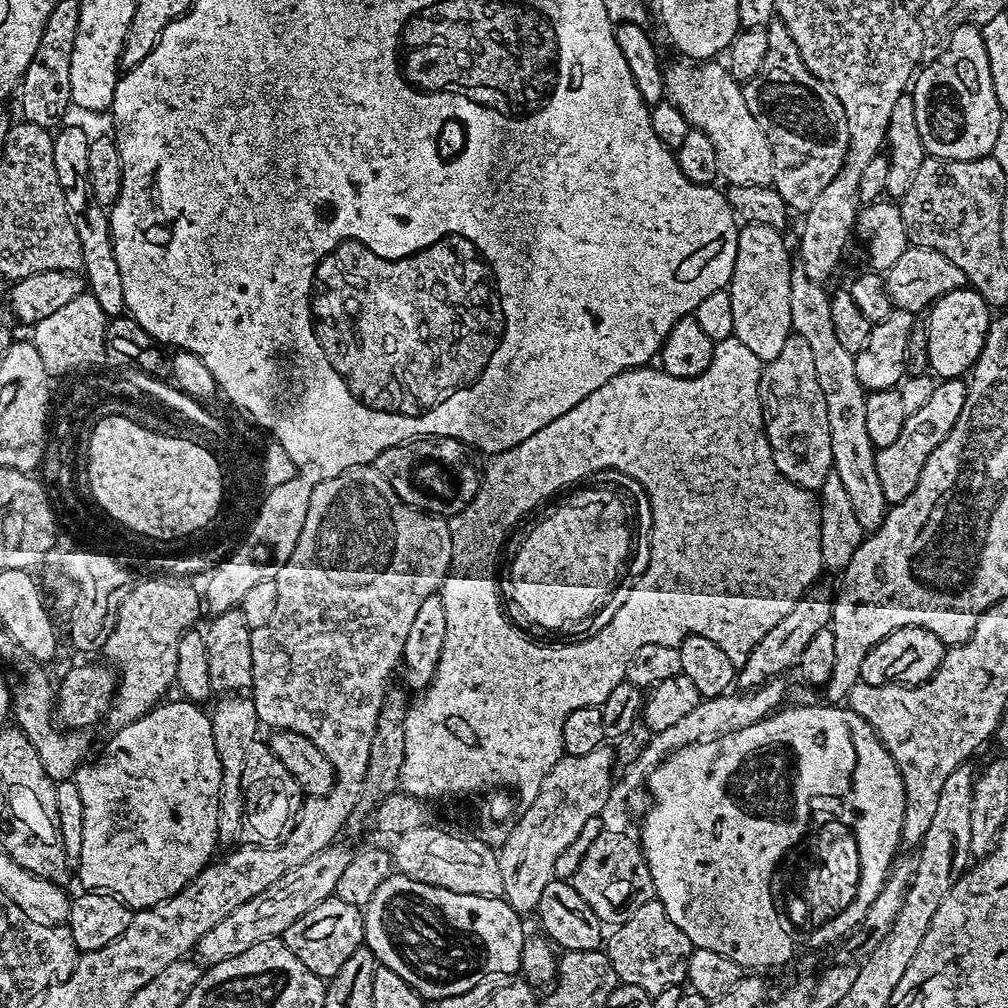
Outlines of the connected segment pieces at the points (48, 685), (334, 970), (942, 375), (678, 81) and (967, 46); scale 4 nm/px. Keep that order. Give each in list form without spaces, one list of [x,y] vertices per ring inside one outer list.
[[[28,666],[24,673],[20,676],[20,681],[15,681],[14,691],[12,694],[12,711],[11,715],[14,717],[15,727],[20,728],[30,738],[30,742],[34,746],[34,750],[38,750],[38,758],[42,758],[42,770],[46,770],[48,777],[53,782],[59,782],[61,780],[70,780],[75,777],[76,771],[80,768],[80,765],[85,763],[86,757],[84,756],[88,752],[88,736],[89,733],[84,730],[65,730],[63,727],[55,728],[52,725],[54,721],[54,709],[56,707],[56,689],[57,685],[52,684],[52,680],[43,672],[43,667],[40,666]]]
[[[333,894],[318,902],[314,910],[306,910],[302,918],[290,922],[282,939],[284,945],[300,959],[302,966],[306,966],[306,970],[321,978],[331,978],[342,970],[346,958],[350,958],[350,954],[364,944],[364,918],[361,909],[350,906],[350,902],[342,902]]]
[[[965,286],[942,294],[936,303],[927,309],[928,321],[928,366],[933,377],[940,380],[959,380],[967,377],[976,359],[982,354],[988,327],[994,319],[990,305],[975,288]]]
[[[721,61],[680,62],[665,67],[665,95],[684,115],[690,127],[709,135],[714,148],[718,150],[721,177],[733,187],[771,185],[774,174],[773,150],[760,120],[754,118],[746,105],[741,83],[736,81]]]
[[[957,23],[955,27],[948,49],[933,64],[925,63],[919,69],[911,85],[910,96],[912,92],[912,104],[916,107],[913,108],[914,114],[918,118],[918,128],[928,156],[941,156],[947,160],[977,160],[993,155],[998,142],[998,130],[1006,119],[1006,113],[1000,108],[996,97],[992,66],[983,31],[974,24]]]

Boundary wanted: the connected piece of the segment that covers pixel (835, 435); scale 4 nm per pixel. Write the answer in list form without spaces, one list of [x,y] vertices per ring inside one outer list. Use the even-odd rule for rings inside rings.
[[[802,266],[793,267],[790,278],[790,310],[788,319],[793,333],[806,338],[814,353],[814,370],[818,374],[818,386],[826,398],[826,418],[830,418],[830,450],[834,474],[842,478],[846,494],[858,514],[858,522],[865,530],[874,530],[884,521],[890,505],[884,496],[882,482],[878,480],[876,465],[877,445],[872,443],[866,430],[866,398],[868,392],[858,382],[856,357],[834,334],[834,321],[830,318],[829,289],[821,281],[812,280]]]

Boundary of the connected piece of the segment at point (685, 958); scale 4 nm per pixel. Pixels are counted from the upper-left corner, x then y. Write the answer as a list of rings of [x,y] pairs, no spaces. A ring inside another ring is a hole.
[[[655,898],[646,902],[646,906],[634,910],[634,914],[626,918],[626,922],[615,925],[606,940],[606,951],[616,971],[617,981],[630,986],[642,986],[642,990],[653,994],[683,985],[687,981],[692,949],[690,938],[686,938],[686,934],[682,934],[682,930],[678,930],[678,926],[670,922],[670,914],[666,914],[660,901]]]

